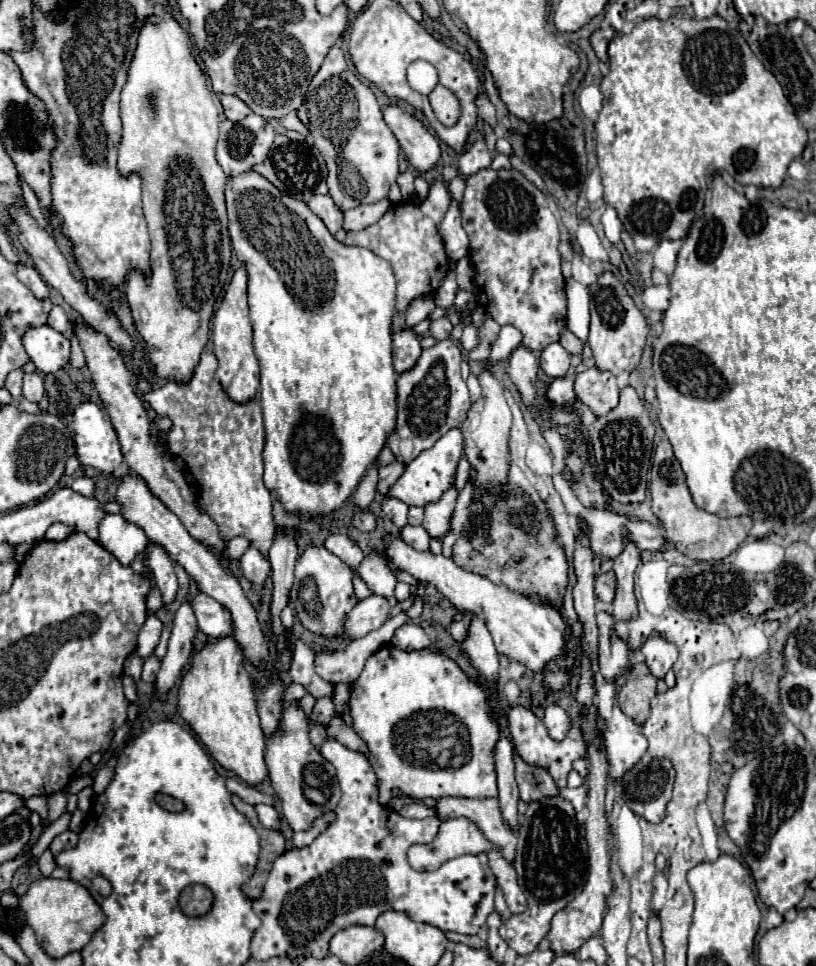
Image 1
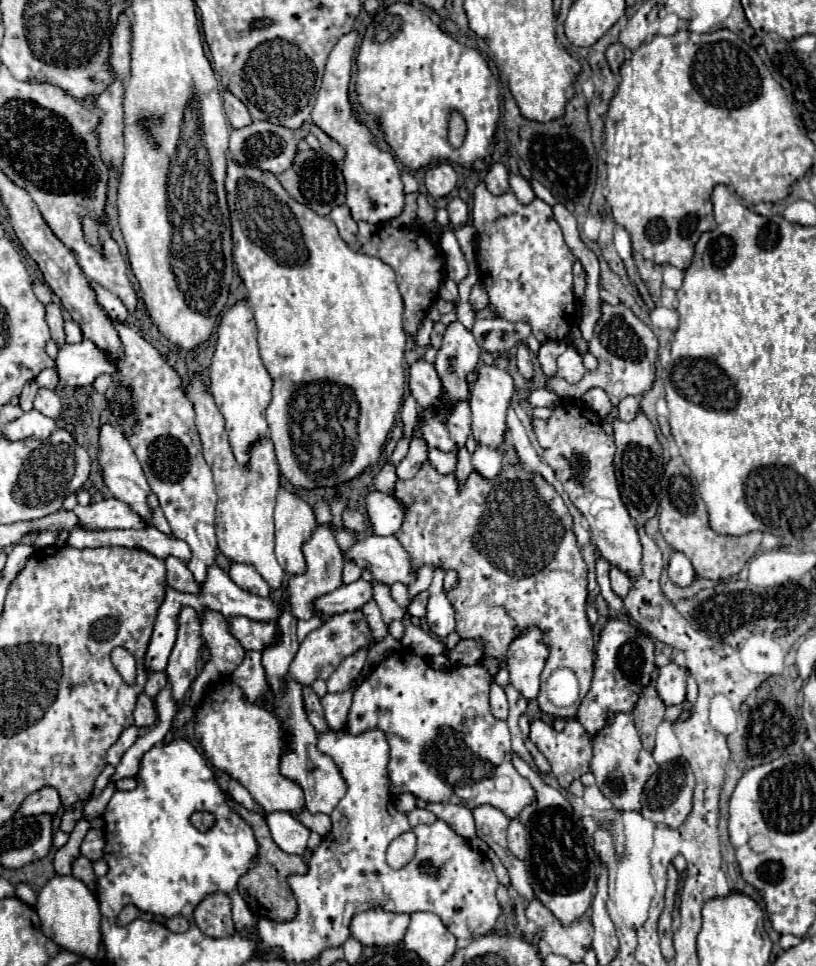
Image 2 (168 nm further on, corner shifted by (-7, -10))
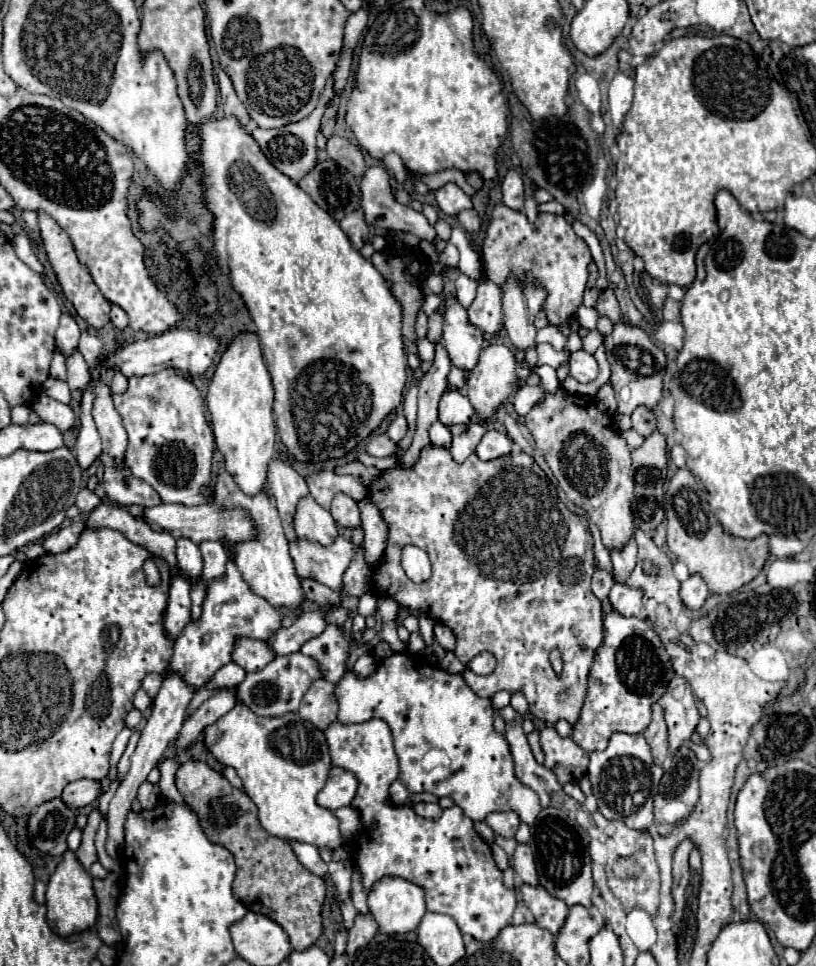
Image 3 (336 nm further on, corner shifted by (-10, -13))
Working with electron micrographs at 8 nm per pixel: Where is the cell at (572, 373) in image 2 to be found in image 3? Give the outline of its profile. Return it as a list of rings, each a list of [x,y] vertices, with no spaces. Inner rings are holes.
[[[575,351],[571,353],[571,359],[569,359],[569,375],[573,379],[577,379],[579,383],[589,383],[597,377],[597,361],[593,355],[585,353],[585,351]]]

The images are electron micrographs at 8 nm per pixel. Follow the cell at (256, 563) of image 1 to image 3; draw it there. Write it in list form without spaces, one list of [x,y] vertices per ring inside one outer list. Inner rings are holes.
[[[227,561],[225,575],[227,577],[209,583],[201,619],[191,621],[175,641],[175,653],[169,663],[169,671],[177,671],[191,687],[201,687],[205,681],[213,677],[213,673],[219,667],[231,663],[231,651],[237,637],[251,637],[265,641],[281,625],[281,613],[271,605],[267,605],[263,597],[247,589],[247,583],[243,581],[233,561]]]

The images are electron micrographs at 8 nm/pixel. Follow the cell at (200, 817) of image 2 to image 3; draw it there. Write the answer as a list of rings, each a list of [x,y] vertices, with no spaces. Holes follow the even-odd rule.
[[[187,761],[177,771],[177,789],[189,807],[199,815],[205,835],[235,855],[237,877],[233,891],[237,899],[253,913],[261,913],[279,923],[289,935],[293,949],[309,949],[323,927],[321,907],[325,903],[325,881],[303,869],[287,841],[269,835],[259,819],[255,803],[245,791],[235,789],[223,775],[199,761]]]

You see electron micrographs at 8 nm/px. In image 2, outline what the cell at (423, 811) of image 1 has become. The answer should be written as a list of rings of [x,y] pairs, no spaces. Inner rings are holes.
[[[414,808],[410,814],[408,814],[408,820],[410,820],[410,826],[418,826],[418,824],[432,824],[436,822],[436,814],[432,814],[430,810],[424,810],[424,808]]]

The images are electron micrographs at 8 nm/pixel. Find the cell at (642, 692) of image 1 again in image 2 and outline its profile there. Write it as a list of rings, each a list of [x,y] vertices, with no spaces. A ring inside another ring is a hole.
[[[648,686],[640,694],[640,702],[636,704],[636,710],[632,710],[640,740],[646,750],[654,750],[654,738],[656,738],[656,728],[664,720],[664,704],[660,702],[654,686]]]

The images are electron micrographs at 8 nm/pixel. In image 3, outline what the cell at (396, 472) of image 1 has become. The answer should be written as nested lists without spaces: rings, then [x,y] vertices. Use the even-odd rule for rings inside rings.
[[[441,343],[435,345],[435,359],[431,369],[419,383],[419,413],[417,413],[417,431],[413,435],[413,443],[401,459],[401,467],[411,467],[419,459],[419,453],[431,445],[429,427],[437,421],[437,403],[441,393],[447,389],[447,373],[451,369],[451,361]]]

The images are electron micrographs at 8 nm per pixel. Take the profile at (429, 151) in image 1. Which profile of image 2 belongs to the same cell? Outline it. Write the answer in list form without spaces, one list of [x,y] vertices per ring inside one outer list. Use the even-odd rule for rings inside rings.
[[[448,162],[430,166],[426,170],[426,188],[430,196],[434,198],[444,198],[456,188],[456,172]]]

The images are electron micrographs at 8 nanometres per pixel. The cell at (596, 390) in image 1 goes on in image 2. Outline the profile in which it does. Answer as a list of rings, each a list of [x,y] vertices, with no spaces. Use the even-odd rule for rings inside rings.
[[[628,396],[628,398],[624,398],[624,402],[620,402],[620,420],[630,422],[630,420],[634,420],[640,412],[642,412],[642,410],[640,410],[640,400],[638,400],[638,398]]]

